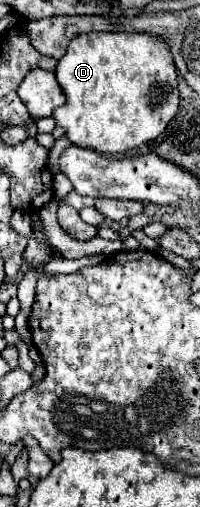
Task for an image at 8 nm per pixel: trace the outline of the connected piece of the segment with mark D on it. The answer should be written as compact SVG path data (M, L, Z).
M92 32L72 38L64 58L56 66L56 82L66 96L66 104L56 108L52 118L56 126L64 130L64 136L80 146L92 148L102 156L124 154L142 144L156 140L178 110L178 88L176 88L176 66L168 46L142 32Z

